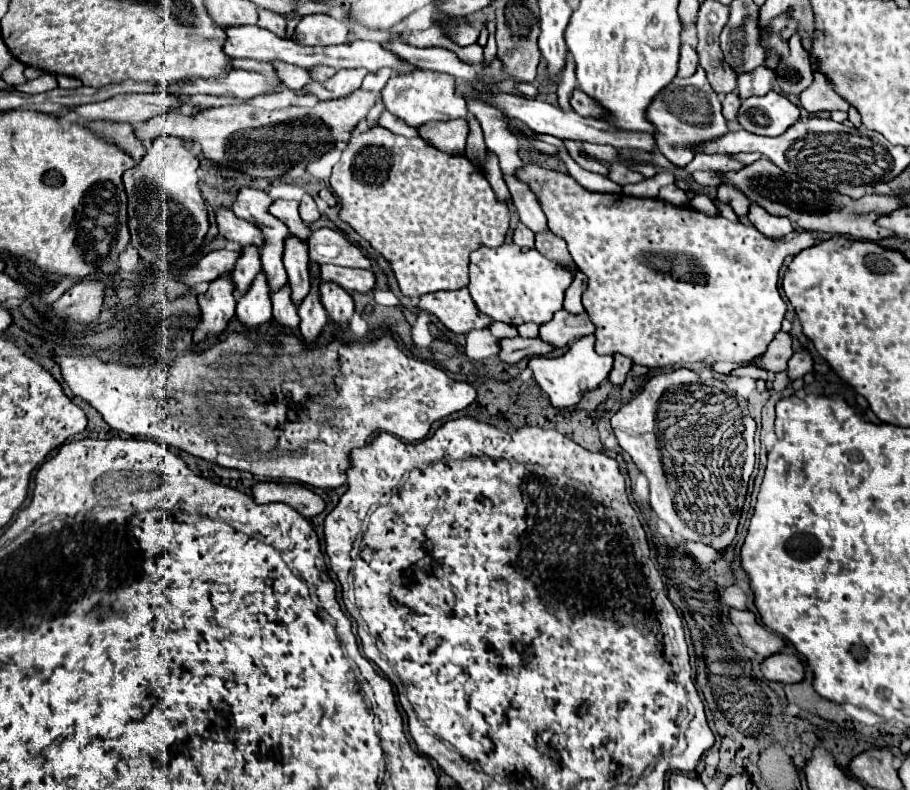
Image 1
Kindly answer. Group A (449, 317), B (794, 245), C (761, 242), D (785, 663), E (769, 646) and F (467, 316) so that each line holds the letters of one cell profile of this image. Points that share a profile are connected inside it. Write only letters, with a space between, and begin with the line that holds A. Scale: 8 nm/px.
A F
B C
D
E

